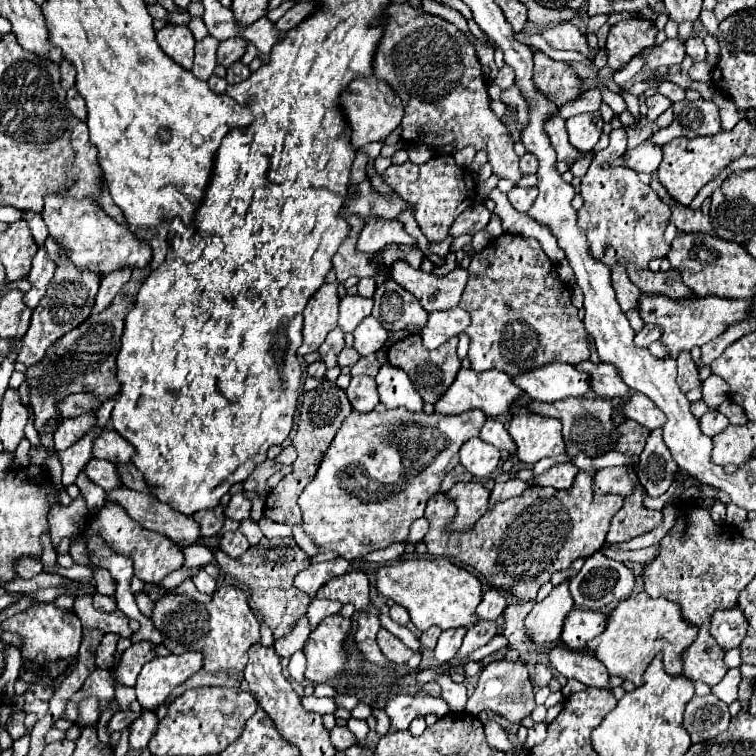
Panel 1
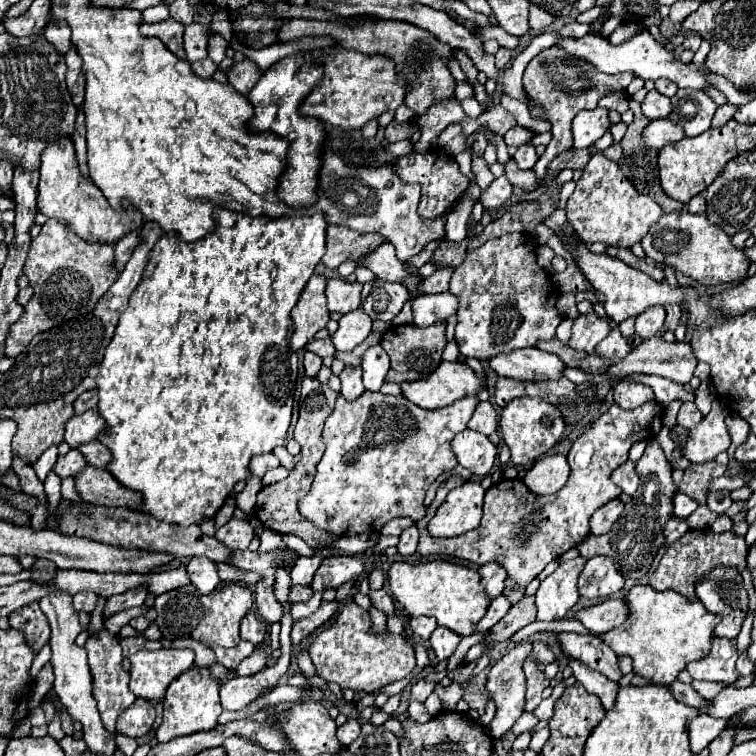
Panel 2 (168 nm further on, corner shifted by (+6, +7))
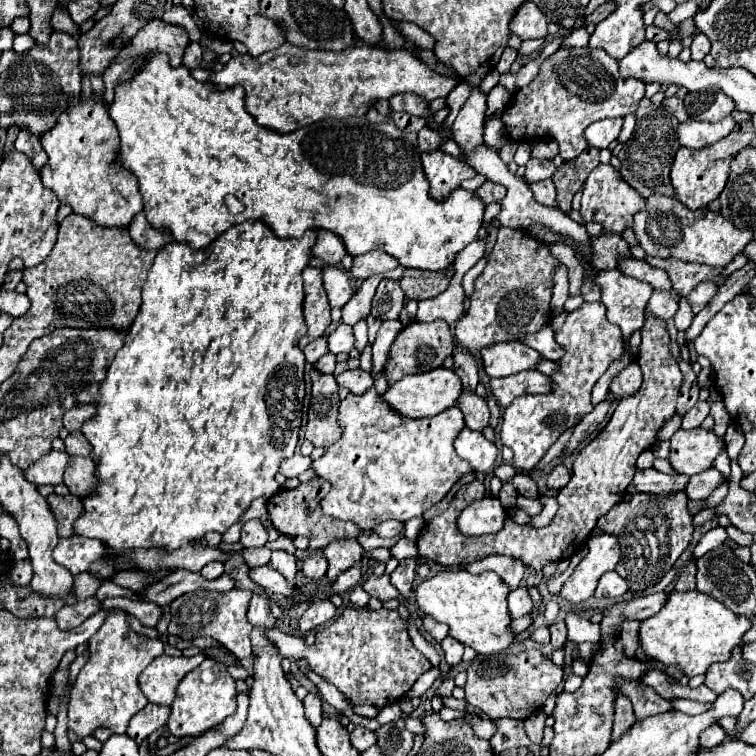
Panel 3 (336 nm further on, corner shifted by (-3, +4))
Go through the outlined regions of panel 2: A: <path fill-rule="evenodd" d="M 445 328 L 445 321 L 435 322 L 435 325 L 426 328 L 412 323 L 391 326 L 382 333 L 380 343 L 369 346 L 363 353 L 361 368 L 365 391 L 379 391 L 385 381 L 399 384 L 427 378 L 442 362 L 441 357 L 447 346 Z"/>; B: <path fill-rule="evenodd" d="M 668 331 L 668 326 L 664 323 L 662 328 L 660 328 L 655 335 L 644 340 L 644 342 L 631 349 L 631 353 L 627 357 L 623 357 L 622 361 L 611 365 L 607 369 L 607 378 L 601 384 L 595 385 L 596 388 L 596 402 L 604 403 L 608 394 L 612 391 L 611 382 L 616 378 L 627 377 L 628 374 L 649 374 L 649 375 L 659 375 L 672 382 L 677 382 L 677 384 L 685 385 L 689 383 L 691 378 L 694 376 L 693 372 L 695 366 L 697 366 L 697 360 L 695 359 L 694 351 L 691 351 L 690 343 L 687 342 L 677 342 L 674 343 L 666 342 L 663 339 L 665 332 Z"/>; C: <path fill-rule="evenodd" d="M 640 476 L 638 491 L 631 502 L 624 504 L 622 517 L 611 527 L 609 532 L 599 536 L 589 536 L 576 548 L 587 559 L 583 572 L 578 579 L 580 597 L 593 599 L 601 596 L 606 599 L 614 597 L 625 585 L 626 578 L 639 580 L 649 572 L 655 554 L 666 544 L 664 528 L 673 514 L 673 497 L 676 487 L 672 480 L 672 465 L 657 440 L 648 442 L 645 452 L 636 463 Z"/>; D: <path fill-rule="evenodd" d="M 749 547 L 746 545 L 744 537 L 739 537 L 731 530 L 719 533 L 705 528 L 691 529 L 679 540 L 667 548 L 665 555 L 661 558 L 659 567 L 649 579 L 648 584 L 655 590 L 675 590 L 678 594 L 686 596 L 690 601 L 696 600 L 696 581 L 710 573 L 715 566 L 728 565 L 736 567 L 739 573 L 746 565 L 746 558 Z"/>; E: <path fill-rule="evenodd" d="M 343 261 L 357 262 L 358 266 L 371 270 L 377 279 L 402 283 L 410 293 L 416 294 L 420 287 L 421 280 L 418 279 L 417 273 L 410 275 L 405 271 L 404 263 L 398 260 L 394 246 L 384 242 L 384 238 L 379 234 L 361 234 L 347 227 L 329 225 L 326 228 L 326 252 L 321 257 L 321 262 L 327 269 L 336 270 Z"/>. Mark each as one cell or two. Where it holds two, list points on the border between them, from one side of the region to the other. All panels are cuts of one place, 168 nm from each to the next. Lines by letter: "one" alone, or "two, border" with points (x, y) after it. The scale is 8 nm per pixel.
A: two, border (380, 343), (380, 346), (389, 358), (386, 380)
B: one
C: two, border (587, 559), (594, 554), (606, 555), (625, 579)
D: one
E: two, border (383, 240), (365, 252), (357, 261)

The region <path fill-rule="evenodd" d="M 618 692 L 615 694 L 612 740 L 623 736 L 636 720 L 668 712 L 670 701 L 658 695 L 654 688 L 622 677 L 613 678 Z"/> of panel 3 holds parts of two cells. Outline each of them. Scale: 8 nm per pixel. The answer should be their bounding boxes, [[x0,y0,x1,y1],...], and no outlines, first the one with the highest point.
[[613,677,672,720],[612,691,636,740]]

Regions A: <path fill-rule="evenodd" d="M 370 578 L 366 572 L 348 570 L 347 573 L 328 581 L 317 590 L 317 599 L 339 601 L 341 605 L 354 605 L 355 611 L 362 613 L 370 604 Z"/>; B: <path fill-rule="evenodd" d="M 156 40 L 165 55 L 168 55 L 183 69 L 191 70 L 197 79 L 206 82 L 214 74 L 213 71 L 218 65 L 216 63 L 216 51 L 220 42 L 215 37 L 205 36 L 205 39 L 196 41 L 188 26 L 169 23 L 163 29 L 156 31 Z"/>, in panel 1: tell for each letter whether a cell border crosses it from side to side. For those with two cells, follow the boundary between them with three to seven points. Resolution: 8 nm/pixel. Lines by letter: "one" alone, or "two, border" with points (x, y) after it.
A: one
B: two, border (196, 41), (193, 48), (191, 69)

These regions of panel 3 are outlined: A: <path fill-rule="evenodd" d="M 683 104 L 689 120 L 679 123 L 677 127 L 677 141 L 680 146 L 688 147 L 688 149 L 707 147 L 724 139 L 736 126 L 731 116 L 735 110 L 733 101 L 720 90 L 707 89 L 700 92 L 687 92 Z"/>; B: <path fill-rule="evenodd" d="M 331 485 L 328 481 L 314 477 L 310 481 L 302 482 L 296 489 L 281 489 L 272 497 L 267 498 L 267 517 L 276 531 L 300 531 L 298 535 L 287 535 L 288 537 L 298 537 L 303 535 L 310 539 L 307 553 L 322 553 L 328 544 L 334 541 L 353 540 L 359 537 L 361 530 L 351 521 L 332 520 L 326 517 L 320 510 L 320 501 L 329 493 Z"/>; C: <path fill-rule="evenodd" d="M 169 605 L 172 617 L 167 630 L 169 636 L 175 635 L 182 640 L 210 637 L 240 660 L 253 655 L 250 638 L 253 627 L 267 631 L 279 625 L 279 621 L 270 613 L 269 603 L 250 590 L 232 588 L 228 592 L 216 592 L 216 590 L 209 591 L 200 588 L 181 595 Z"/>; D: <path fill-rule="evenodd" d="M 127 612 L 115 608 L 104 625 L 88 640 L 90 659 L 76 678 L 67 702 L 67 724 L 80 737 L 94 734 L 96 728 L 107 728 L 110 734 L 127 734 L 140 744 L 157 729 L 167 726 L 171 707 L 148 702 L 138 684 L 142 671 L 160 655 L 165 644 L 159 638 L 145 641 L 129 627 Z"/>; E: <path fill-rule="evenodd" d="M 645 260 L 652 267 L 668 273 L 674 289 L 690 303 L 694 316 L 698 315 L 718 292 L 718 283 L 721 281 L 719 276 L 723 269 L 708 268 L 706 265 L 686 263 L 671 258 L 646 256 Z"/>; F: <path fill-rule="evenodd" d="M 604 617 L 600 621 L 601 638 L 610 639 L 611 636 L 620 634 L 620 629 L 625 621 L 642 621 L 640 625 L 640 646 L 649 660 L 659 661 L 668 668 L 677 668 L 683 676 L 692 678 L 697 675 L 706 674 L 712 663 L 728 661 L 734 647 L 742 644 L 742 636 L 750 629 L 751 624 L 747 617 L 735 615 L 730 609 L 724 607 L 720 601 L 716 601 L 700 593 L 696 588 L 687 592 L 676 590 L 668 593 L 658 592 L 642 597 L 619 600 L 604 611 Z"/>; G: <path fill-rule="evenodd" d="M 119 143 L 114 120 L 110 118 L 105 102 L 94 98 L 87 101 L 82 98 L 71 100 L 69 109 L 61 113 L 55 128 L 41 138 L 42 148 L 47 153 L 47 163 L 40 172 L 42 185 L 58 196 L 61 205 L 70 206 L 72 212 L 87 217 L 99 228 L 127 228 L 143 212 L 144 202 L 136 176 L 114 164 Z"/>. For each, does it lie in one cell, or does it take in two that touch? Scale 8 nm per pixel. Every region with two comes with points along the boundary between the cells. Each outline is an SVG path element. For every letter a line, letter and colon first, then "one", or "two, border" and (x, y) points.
A: two, border (730, 115), (728, 114), (715, 122), (689, 120)
B: one
C: two, border (254, 594), (249, 600), (246, 613), (247, 620), (253, 626)
D: two, border (148, 703), (129, 719), (125, 730), (126, 733)
E: two, border (717, 283), (711, 280), (701, 281), (684, 297)
F: two, border (667, 593), (659, 609), (642, 621)
G: one

